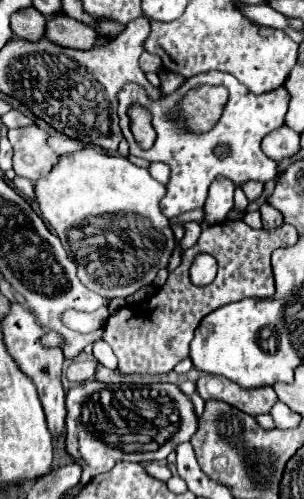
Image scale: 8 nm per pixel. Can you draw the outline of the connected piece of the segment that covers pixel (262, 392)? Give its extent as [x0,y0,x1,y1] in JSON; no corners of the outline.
[196,375,278,417]

